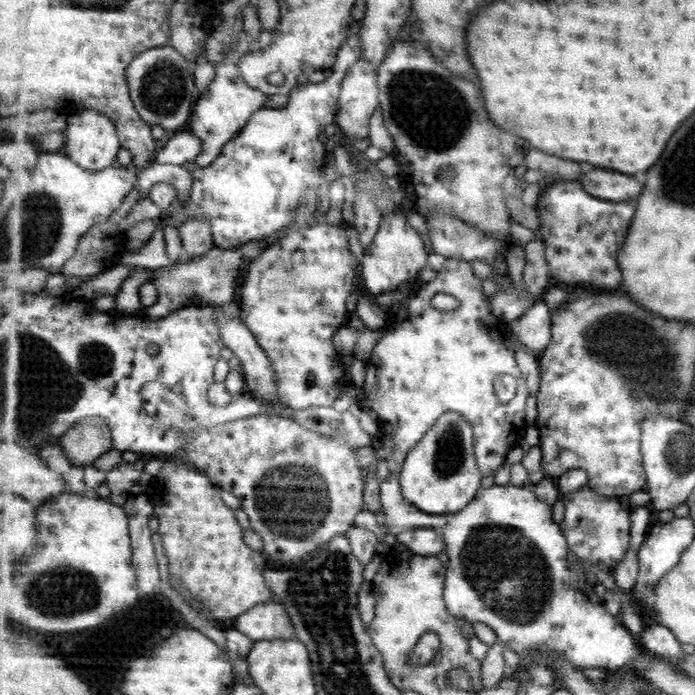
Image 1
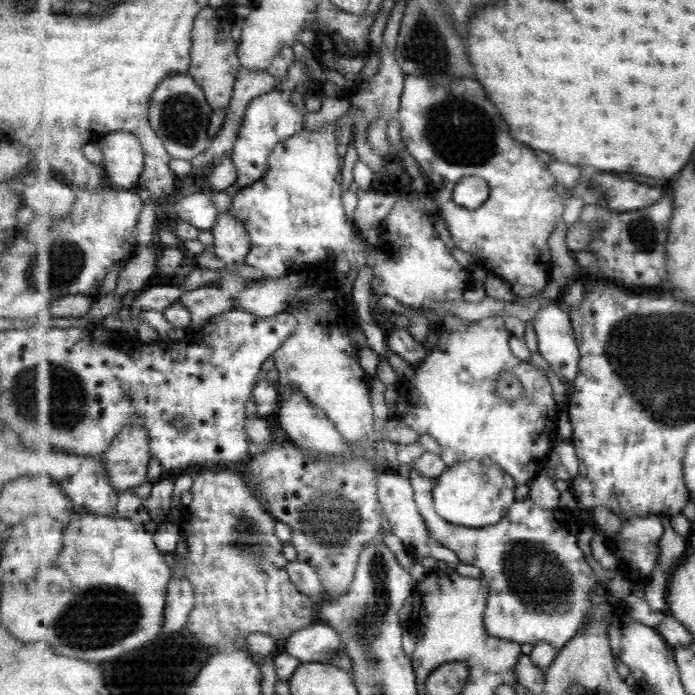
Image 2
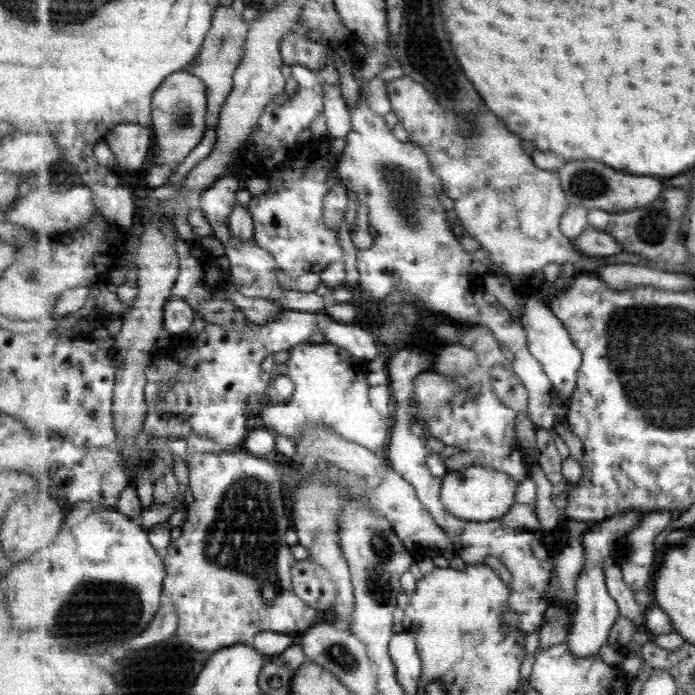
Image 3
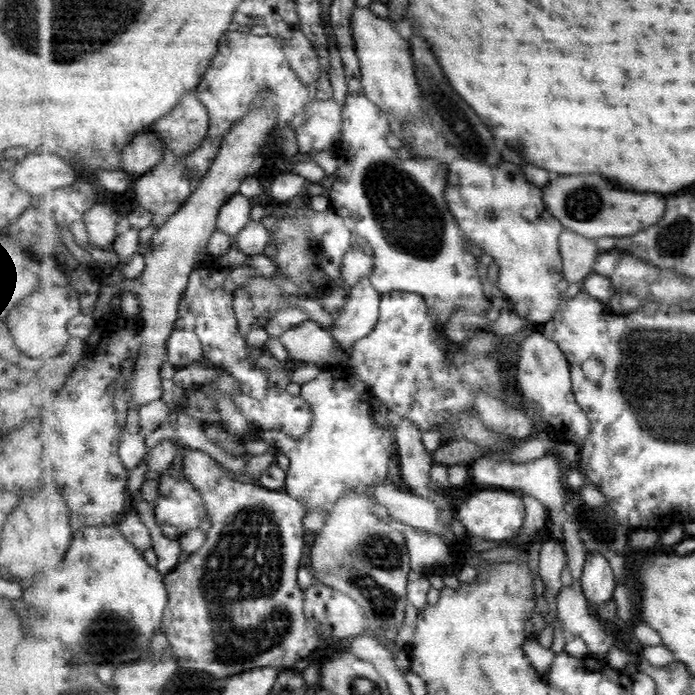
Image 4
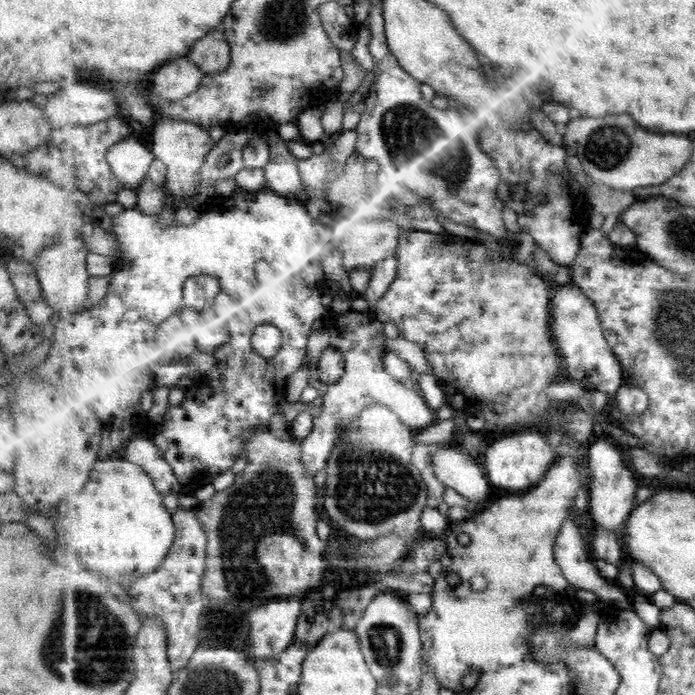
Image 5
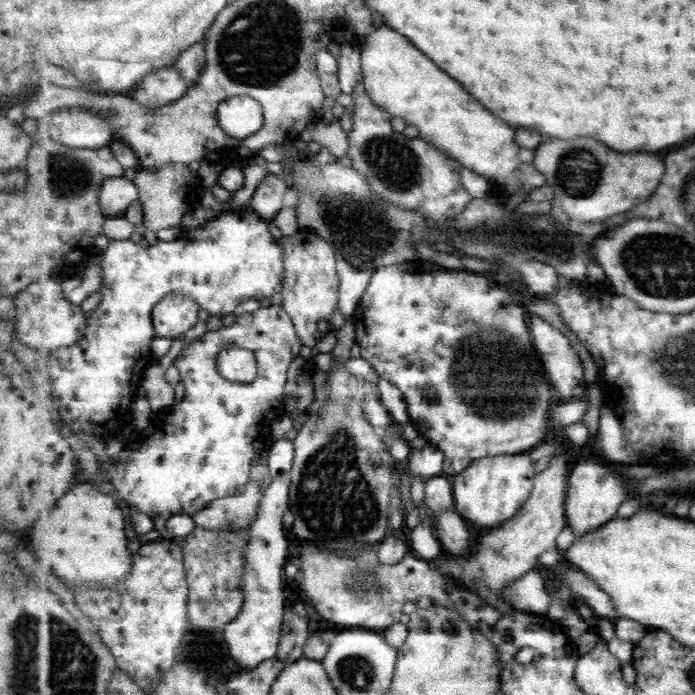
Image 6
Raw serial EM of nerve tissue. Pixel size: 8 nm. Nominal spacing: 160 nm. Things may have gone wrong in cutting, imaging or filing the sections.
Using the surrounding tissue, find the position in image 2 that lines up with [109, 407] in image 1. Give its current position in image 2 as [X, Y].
[142, 436]

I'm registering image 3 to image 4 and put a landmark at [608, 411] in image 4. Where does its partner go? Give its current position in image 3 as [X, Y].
[603, 388]

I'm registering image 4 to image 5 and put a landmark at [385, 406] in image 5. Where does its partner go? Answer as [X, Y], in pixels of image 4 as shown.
[363, 464]

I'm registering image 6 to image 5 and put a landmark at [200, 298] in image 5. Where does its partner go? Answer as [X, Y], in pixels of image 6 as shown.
[177, 326]

